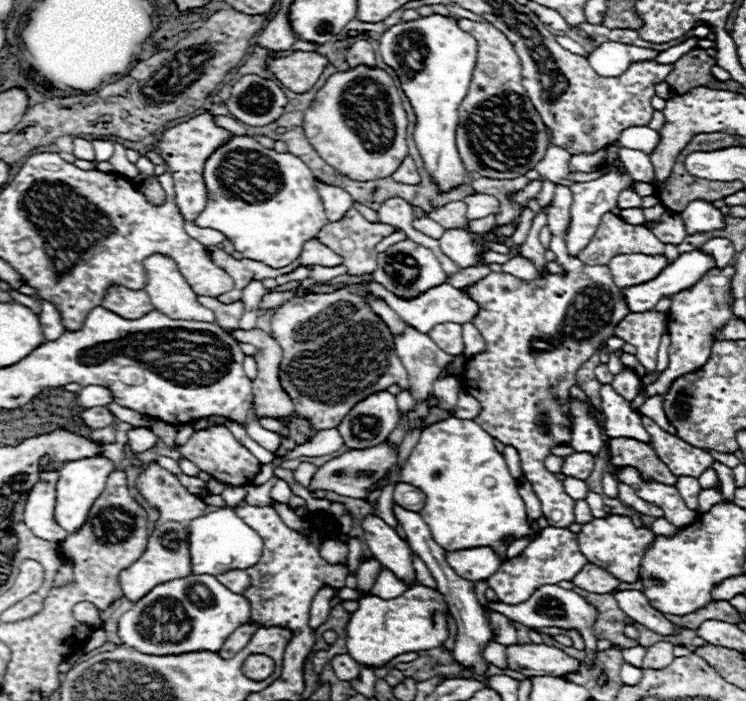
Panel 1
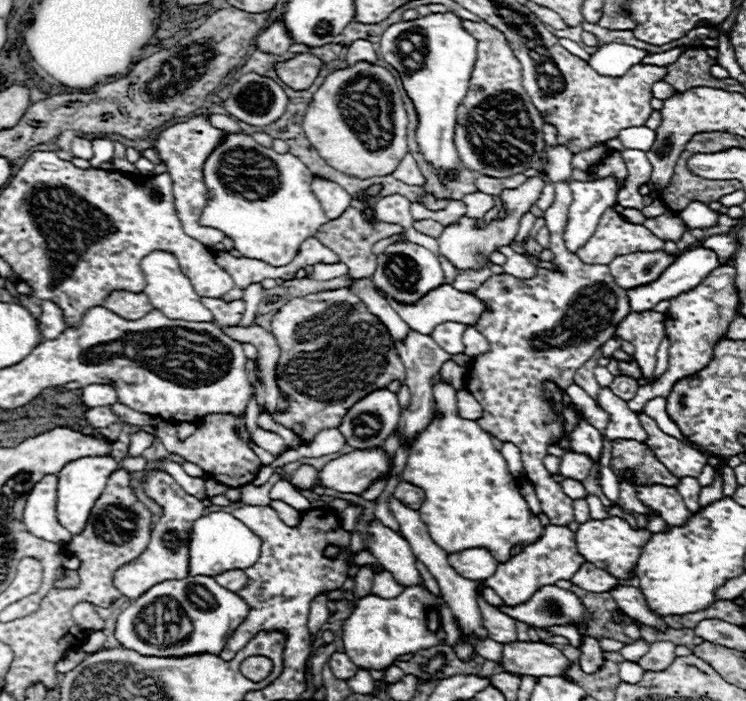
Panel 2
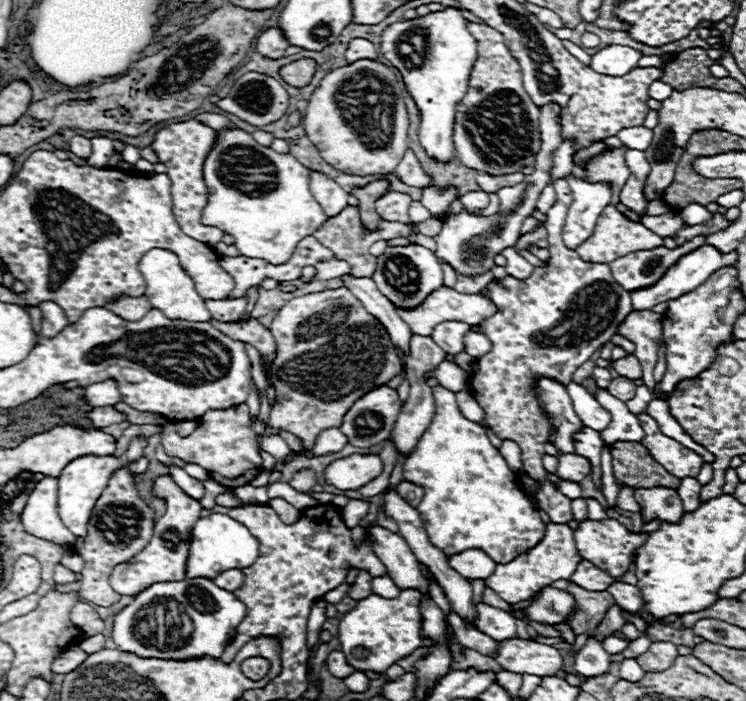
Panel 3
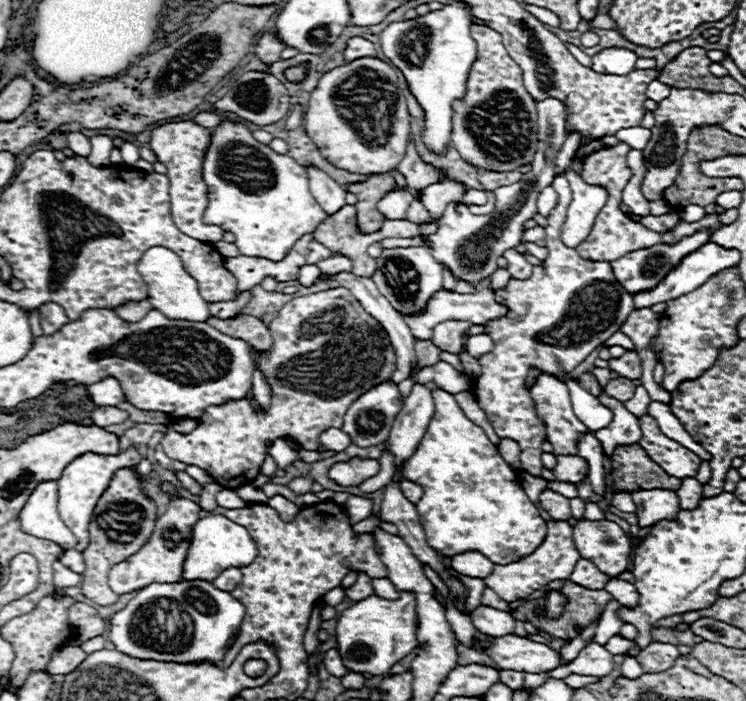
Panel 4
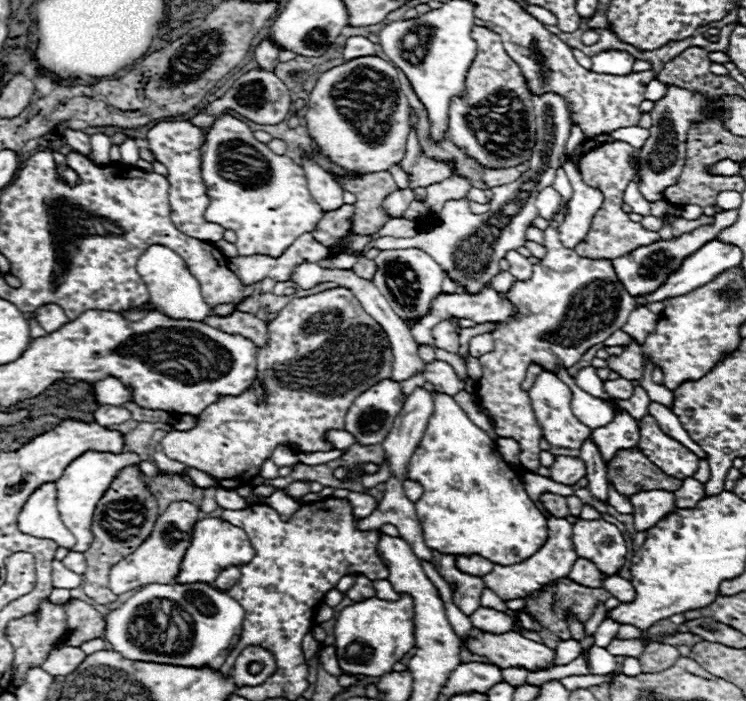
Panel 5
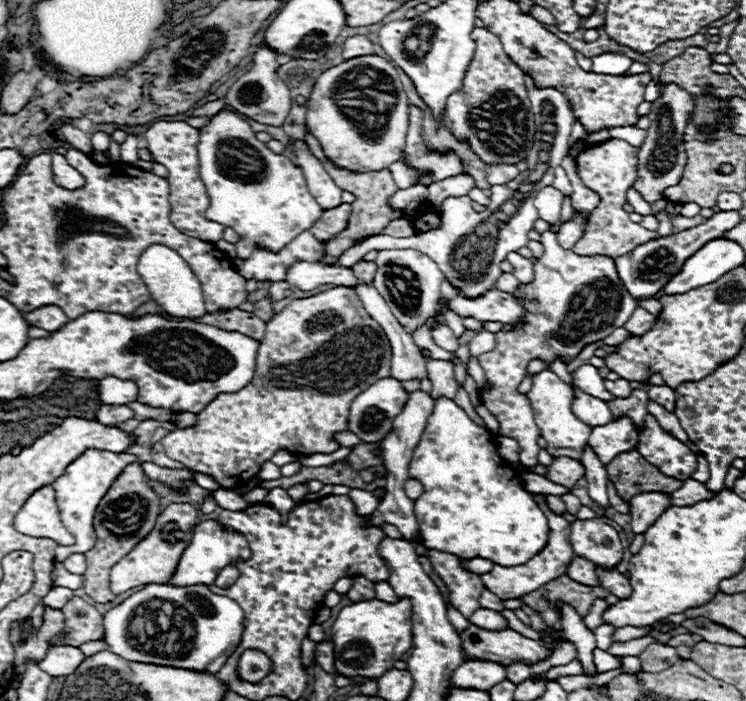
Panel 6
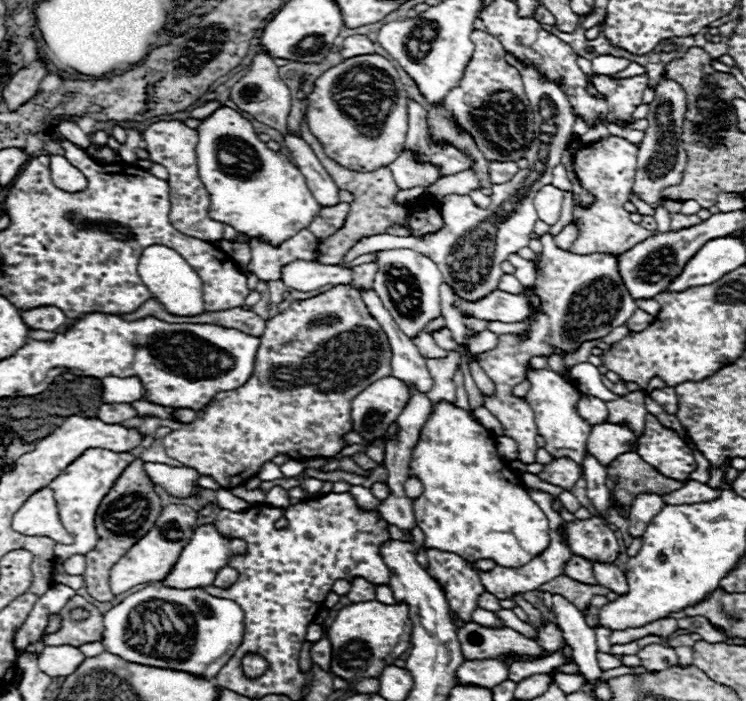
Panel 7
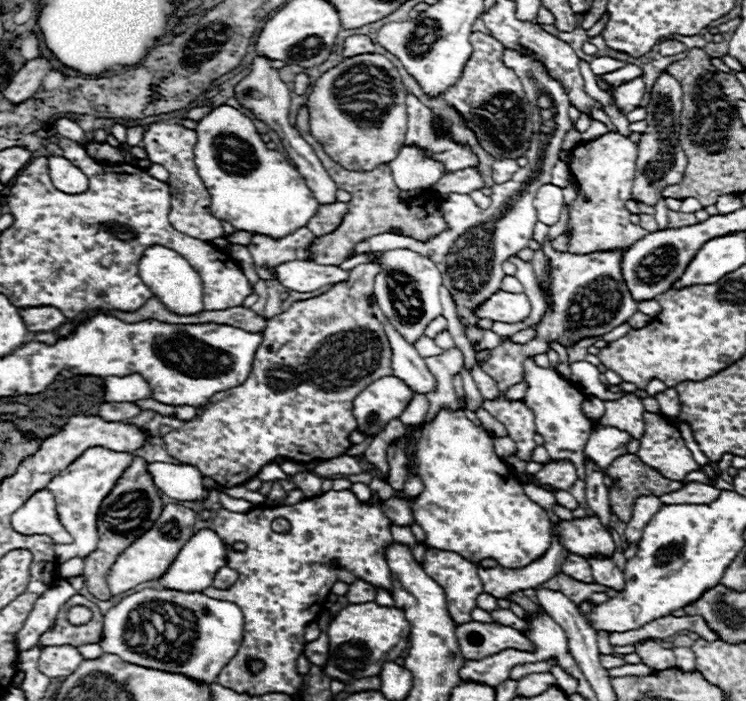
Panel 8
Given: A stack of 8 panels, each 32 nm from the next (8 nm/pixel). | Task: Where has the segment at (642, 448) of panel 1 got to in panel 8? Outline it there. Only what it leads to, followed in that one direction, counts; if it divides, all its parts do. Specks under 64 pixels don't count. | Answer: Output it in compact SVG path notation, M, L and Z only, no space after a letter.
M636 454L618 456L606 470L612 478L612 486L608 488L608 498L612 512L618 520L628 522L632 516L634 500L640 496L662 496L668 492L676 492L682 488L680 482L668 480L660 476L654 468L644 464Z

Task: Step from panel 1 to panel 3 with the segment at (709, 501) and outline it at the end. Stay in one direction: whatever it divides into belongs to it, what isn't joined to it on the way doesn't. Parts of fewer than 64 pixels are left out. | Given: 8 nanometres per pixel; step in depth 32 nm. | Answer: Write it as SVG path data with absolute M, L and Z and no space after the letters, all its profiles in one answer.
M712 478L706 486L702 486L702 492L700 492L700 500L710 500L710 498L716 498L722 494L722 486L724 486L724 478Z

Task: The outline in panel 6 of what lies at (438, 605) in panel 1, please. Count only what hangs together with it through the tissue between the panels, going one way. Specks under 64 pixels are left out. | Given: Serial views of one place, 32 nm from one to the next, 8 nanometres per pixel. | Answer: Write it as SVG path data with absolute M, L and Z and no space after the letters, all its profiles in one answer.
M374 598L342 608L330 628L336 674L346 678L378 678L388 668L392 668L394 662L400 660L402 654L406 654L412 646L410 618L412 606L406 598L398 600L396 604L386 604Z

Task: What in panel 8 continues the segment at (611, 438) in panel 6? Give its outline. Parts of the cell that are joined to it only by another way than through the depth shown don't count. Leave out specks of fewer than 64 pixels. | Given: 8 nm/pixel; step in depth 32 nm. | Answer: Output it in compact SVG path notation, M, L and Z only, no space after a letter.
M594 426L592 436L584 448L584 456L592 460L602 472L616 460L620 454L626 452L626 444L632 436L626 432L620 432L618 428L606 428L606 426Z

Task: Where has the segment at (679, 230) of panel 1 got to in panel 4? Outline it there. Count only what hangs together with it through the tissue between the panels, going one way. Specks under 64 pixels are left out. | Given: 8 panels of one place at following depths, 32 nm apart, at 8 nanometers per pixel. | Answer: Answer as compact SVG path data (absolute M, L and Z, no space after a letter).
M664 214L664 216L644 216L640 222L650 228L650 230L656 230L656 232L664 232L668 228L672 228L676 222L678 222L680 216L676 214Z

